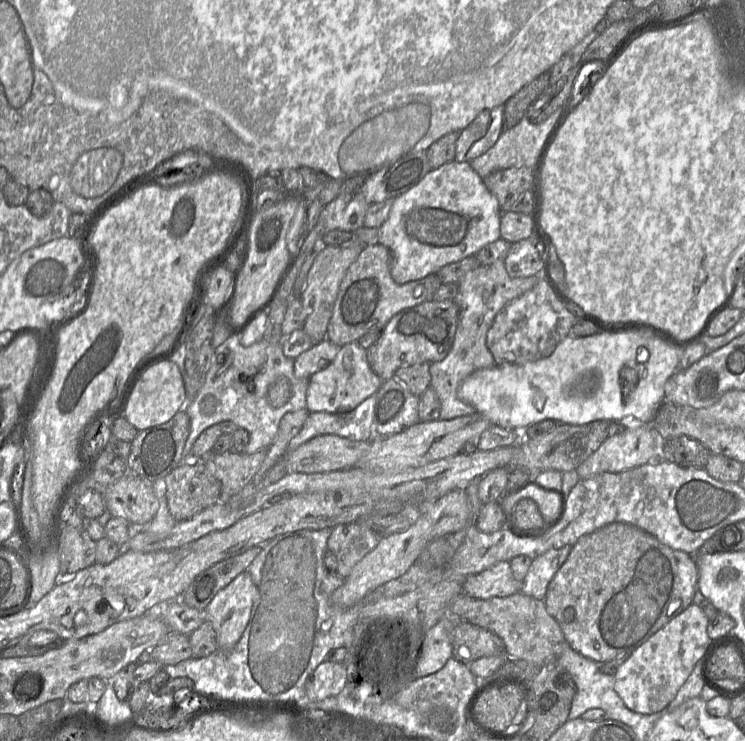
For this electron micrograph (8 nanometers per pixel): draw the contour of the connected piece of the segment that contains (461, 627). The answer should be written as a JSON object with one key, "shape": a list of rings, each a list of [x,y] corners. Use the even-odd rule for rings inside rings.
{"shape":[[[466,621],[455,625],[452,646],[452,657],[466,665],[482,657],[506,654],[501,638]]]}

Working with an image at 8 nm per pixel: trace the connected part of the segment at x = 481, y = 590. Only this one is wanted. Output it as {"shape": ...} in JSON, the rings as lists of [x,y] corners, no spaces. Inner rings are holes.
{"shape":[[[509,562],[469,575],[463,583],[463,594],[477,599],[507,597],[520,592],[522,581],[517,580]]]}

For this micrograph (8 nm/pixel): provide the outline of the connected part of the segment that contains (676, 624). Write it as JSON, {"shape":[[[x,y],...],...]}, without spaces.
{"shape":[[[692,603],[631,652],[614,675],[614,689],[630,710],[653,714],[667,707],[711,641],[707,634],[708,623],[709,618],[701,608]]]}

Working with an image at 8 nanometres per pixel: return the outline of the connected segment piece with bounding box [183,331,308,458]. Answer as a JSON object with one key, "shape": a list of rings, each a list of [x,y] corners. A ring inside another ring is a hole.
{"shape":[[[244,331],[231,335],[215,349],[213,363],[207,372],[205,382],[187,407],[190,431],[187,437],[183,458],[189,455],[199,435],[208,427],[223,421],[232,421],[249,433],[245,448],[247,454],[267,450],[278,432],[282,417],[290,412],[306,409],[308,379],[294,375],[294,359],[284,355],[281,343],[260,340],[250,346],[243,346]],[[277,380],[286,380],[291,388],[289,400],[281,407],[271,406],[267,400],[269,387]]]}

